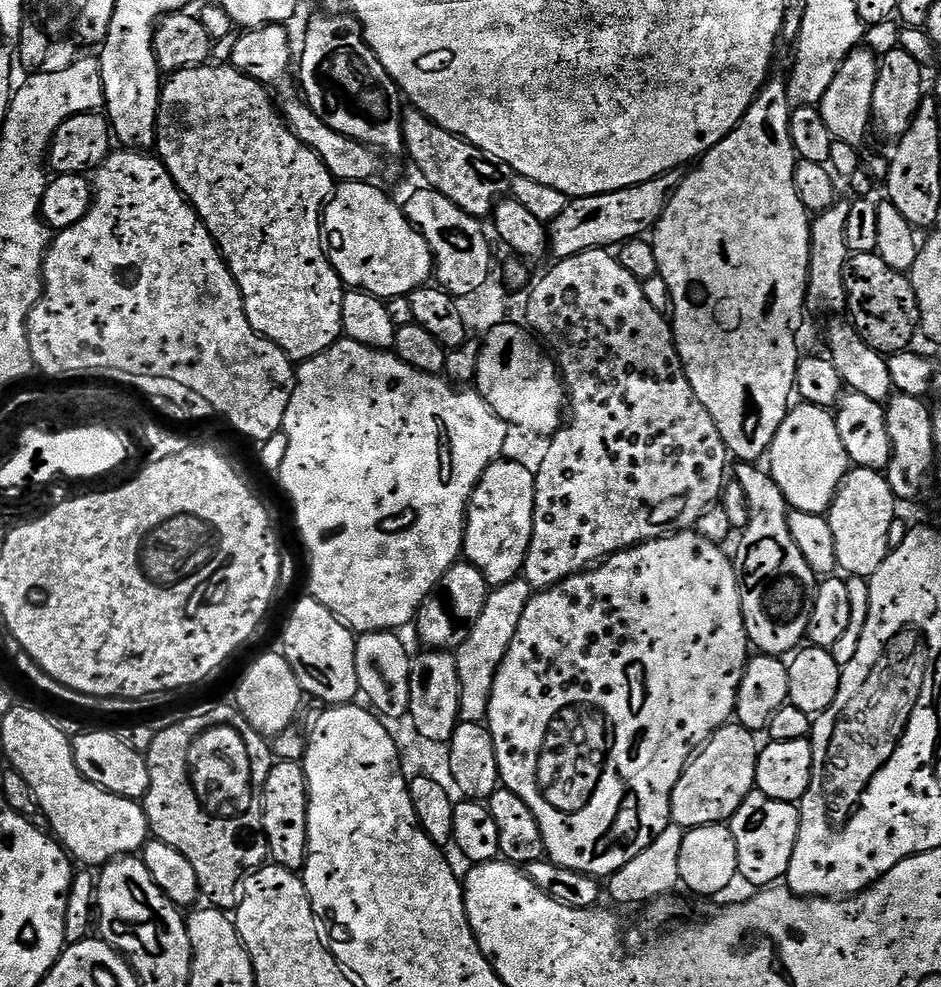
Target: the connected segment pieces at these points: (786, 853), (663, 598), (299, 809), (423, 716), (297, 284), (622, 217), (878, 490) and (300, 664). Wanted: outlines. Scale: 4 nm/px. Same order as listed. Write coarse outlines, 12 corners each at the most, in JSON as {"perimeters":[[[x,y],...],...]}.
{"perimeters":[[[752,791],[732,815],[738,876],[783,881],[800,809]],[[695,530],[537,591],[490,690],[547,859],[671,821],[750,659]],[[273,763],[262,780],[271,859],[308,857],[308,783],[300,764]],[[420,650],[409,710],[421,736],[447,742],[460,723],[456,657]],[[227,64],[160,90],[155,155],[259,336],[341,339],[330,170]],[[684,168],[569,199],[551,255],[612,250],[651,233]],[[849,467],[828,507],[836,566],[873,576],[898,501],[888,477]],[[317,600],[293,606],[282,654],[324,706],[361,695],[357,637]]]}

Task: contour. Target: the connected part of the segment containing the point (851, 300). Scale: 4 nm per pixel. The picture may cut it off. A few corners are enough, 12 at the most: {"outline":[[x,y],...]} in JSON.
{"outline":[[875,252],[848,257],[847,315],[881,354],[918,336],[911,279]]}

